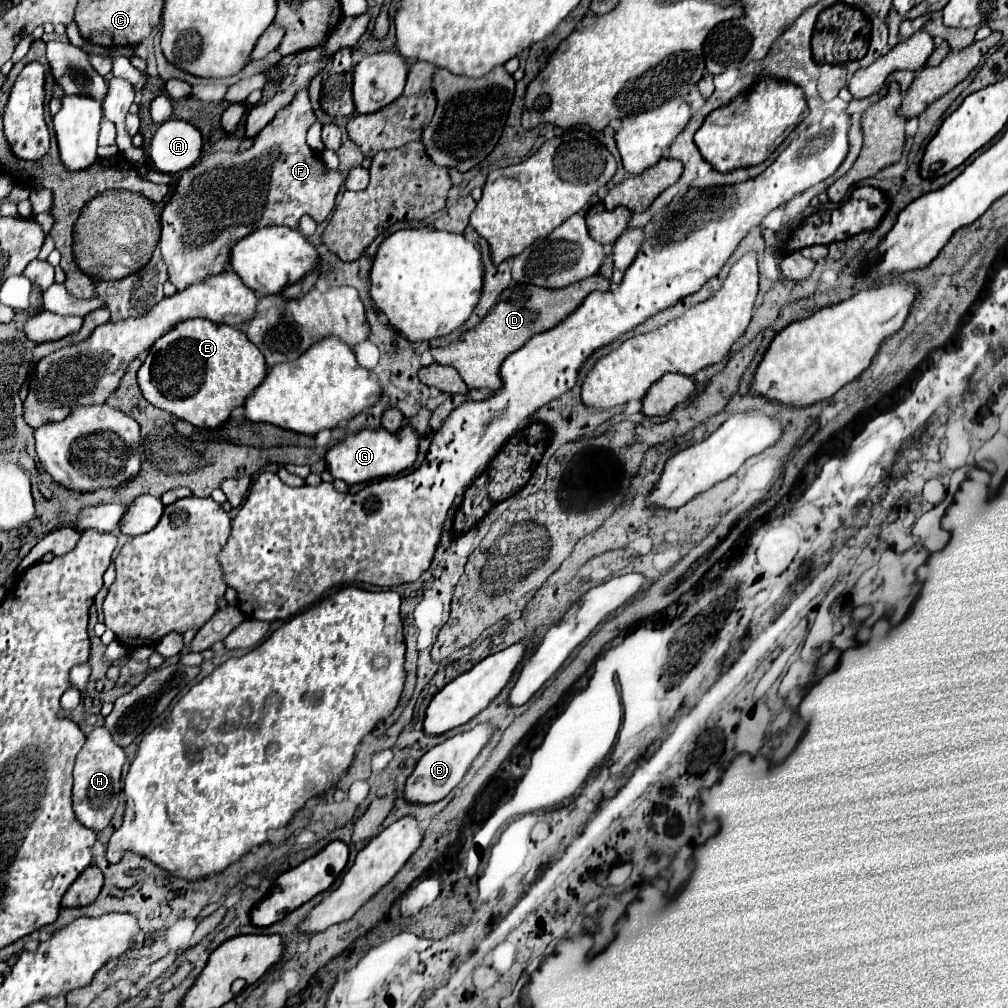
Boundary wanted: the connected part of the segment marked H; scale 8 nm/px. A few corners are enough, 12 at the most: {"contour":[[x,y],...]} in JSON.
{"contour":[[106,728],[74,766],[78,822],[102,832],[122,794],[126,754]]}

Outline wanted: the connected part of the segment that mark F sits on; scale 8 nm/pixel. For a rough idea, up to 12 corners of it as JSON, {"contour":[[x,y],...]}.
{"contour":[[296,92],[252,148],[202,154],[162,212],[178,290],[236,240],[316,224],[344,178],[306,144]]}

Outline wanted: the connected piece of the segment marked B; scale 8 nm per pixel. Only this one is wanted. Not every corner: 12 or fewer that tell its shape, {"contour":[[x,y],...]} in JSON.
{"contour":[[488,724],[448,738],[418,760],[404,800],[432,804],[464,778],[492,736]]}

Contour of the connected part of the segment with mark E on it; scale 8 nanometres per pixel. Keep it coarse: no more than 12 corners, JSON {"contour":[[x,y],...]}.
{"contour":[[202,318],[138,370],[152,406],[216,428],[266,378],[242,330]]}

